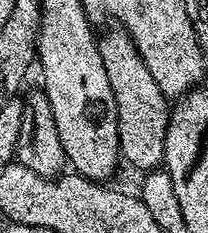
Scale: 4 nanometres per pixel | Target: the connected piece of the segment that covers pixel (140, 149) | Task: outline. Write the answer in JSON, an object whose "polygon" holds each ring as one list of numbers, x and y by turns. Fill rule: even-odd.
{"polygon":[[112,26,112,31,107,31,98,36,99,52,101,61,105,65,105,73,109,77,109,85,113,88,113,101,117,101,117,133,119,134,119,153,124,164,132,163,139,170,139,173,154,171,162,164,165,153,165,135,167,126,171,120,171,107,169,97,161,93,161,85,153,81,153,73,141,57,137,45,129,37,129,33,122,27]]}

